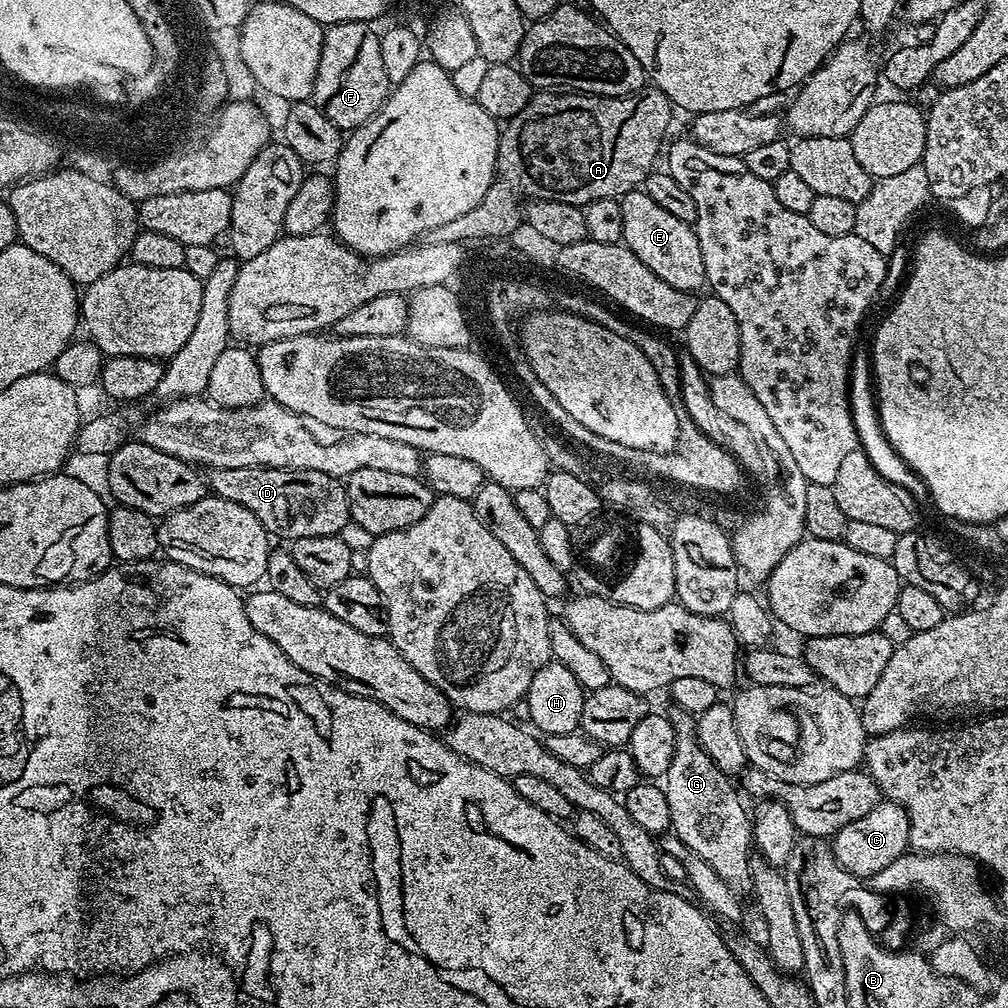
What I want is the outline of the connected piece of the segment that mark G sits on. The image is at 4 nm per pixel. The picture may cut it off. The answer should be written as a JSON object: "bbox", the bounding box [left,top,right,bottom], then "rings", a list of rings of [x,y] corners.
{"bbox":[662,707,752,898],"rings":[[[677,707],[671,711],[668,717],[676,732],[675,750],[662,784],[669,803],[671,831],[710,864],[733,893],[742,898],[751,897],[752,856],[744,855],[744,818],[749,811],[743,806],[733,786],[735,783],[702,750],[696,738],[697,719]]]}

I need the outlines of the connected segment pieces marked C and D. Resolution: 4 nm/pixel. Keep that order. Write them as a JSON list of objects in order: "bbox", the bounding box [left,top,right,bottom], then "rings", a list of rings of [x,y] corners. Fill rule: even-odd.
[{"bbox":[831,799,910,878],"rings":[[[881,799],[870,814],[858,818],[858,822],[850,822],[850,826],[842,826],[836,835],[831,837],[832,853],[840,865],[851,876],[857,878],[871,878],[878,874],[878,870],[886,870],[890,862],[909,851],[910,822],[903,808],[898,807],[894,801]]]},{"bbox":[210,468,349,542],"rings":[[[237,468],[211,469],[210,488],[215,495],[226,498],[230,502],[238,502],[238,506],[246,506],[258,522],[273,537],[281,536],[285,542],[298,538],[318,538],[319,536],[338,536],[342,526],[349,522],[348,490],[345,481],[339,476],[322,474],[322,470],[298,470],[297,468]]]}]

